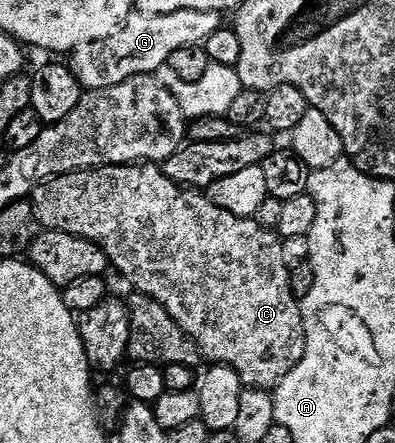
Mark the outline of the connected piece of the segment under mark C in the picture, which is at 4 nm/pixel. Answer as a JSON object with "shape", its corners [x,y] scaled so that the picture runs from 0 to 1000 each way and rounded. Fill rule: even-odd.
{"shape":[[[347,368],[339,372],[258,372],[248,381],[208,381],[200,391],[170,391],[154,400],[137,400],[119,413],[104,413],[81,429],[76,451],[86,467],[94,501],[114,519],[147,526],[175,526],[190,535],[215,535],[233,544],[251,562],[261,562],[273,578],[276,600],[296,607],[337,646],[347,661],[367,661],[390,673],[471,747],[476,763],[489,770],[509,799],[529,817],[570,824],[603,837],[608,862],[620,874],[641,878],[686,880],[706,869],[711,856],[734,847],[744,828],[770,806],[775,792],[775,747],[770,745],[770,713],[759,700],[759,679],[737,664],[732,607],[714,585],[714,542],[696,524],[668,517],[648,497],[633,490],[582,485],[582,476],[562,476],[524,440],[496,422],[458,422],[415,393],[413,379],[395,368]]]}

